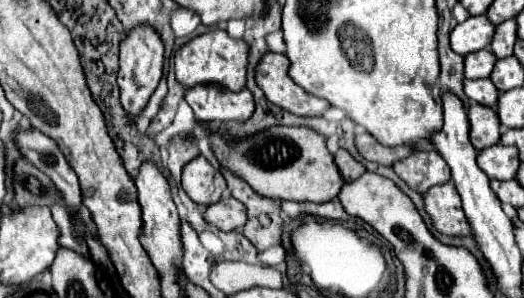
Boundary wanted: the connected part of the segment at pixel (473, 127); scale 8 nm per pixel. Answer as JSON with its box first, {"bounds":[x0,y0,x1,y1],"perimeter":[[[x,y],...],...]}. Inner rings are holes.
{"bounds":[467,104,501,150],"perimeter":[[[473,104],[467,108],[469,118],[469,138],[477,150],[495,146],[501,136],[501,124],[489,106]]]}

